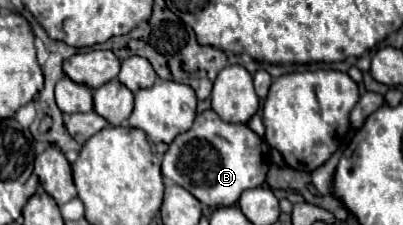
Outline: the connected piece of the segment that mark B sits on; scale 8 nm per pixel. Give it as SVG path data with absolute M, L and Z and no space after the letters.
M205 110L197 114L193 126L185 134L179 134L169 144L161 170L165 178L189 190L201 204L219 208L233 206L245 190L263 186L269 162L271 148L265 138L257 136L247 124L229 124L223 122L217 112Z

